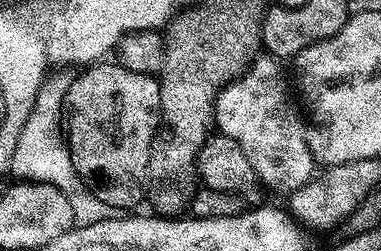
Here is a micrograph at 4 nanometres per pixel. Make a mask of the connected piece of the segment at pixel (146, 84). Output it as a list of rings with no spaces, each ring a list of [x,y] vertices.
[[[94,62],[71,82],[66,88],[66,112],[64,108],[64,139],[66,146],[70,150],[70,157],[74,163],[74,169],[78,172],[78,177],[86,183],[86,189],[92,193],[101,204],[110,205],[114,210],[130,210],[133,204],[138,204],[142,199],[147,199],[148,185],[151,183],[150,166],[151,153],[154,151],[156,137],[160,132],[162,122],[162,107],[160,106],[160,83],[155,77],[148,74],[136,74],[128,70],[124,65],[111,62]]]

